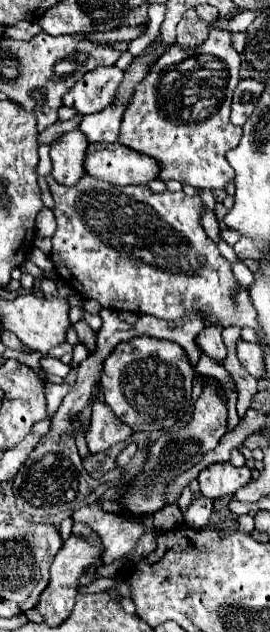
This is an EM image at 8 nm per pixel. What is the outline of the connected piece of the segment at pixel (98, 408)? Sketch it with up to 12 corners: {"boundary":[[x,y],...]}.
{"boundary":[[93,404],[89,452],[103,452],[133,434],[107,404]]}

